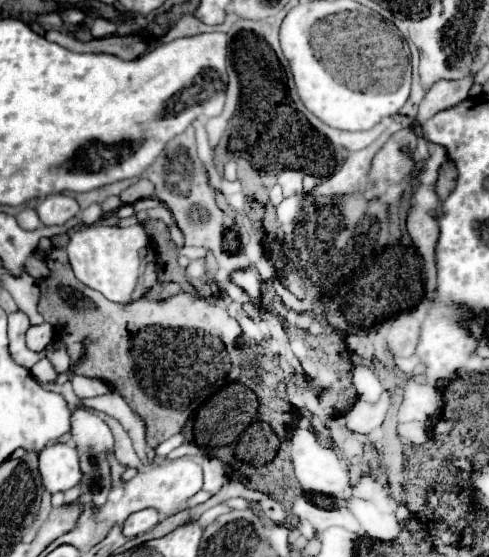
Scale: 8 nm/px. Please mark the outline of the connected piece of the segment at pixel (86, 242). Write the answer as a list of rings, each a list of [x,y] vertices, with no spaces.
[[[90,225],[78,229],[70,235],[70,243],[66,247],[70,265],[74,275],[88,287],[104,293],[110,301],[126,303],[132,299],[132,291],[138,283],[140,275],[140,249],[148,245],[148,235],[142,225],[132,227],[106,227],[106,225]]]

